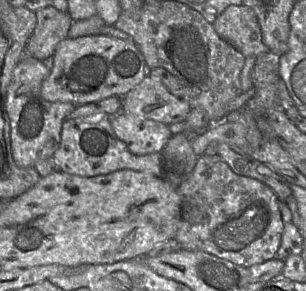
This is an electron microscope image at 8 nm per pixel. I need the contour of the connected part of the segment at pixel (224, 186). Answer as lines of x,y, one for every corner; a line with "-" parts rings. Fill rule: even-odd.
203,154
176,192
181,200
181,218
174,239
181,249
203,251
247,268
276,257
284,223
279,211
279,199
264,183
235,174
218,154

